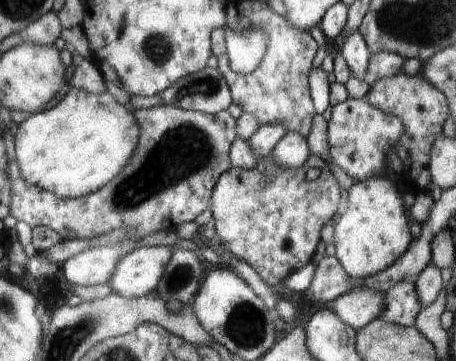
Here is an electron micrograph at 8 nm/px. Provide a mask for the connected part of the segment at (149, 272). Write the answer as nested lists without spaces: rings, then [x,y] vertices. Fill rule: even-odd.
[[[139,246],[129,251],[113,269],[111,289],[129,299],[154,295],[171,255],[169,246]]]

